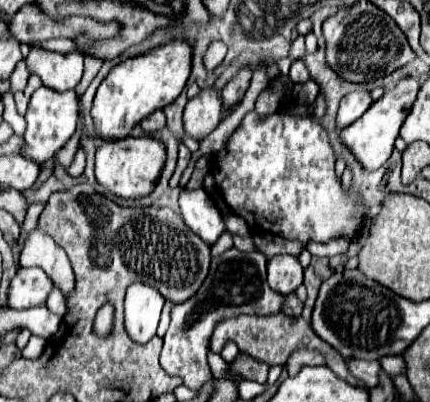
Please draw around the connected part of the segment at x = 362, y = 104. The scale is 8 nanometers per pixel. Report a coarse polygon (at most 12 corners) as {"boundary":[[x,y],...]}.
{"boundary":[[351,92],[341,100],[337,126],[345,128],[371,106],[369,92]]}

